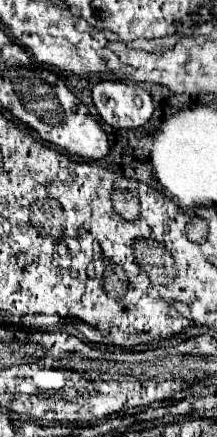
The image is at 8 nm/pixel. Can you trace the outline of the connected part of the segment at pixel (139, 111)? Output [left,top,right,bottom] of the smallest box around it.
[93,82,153,128]

